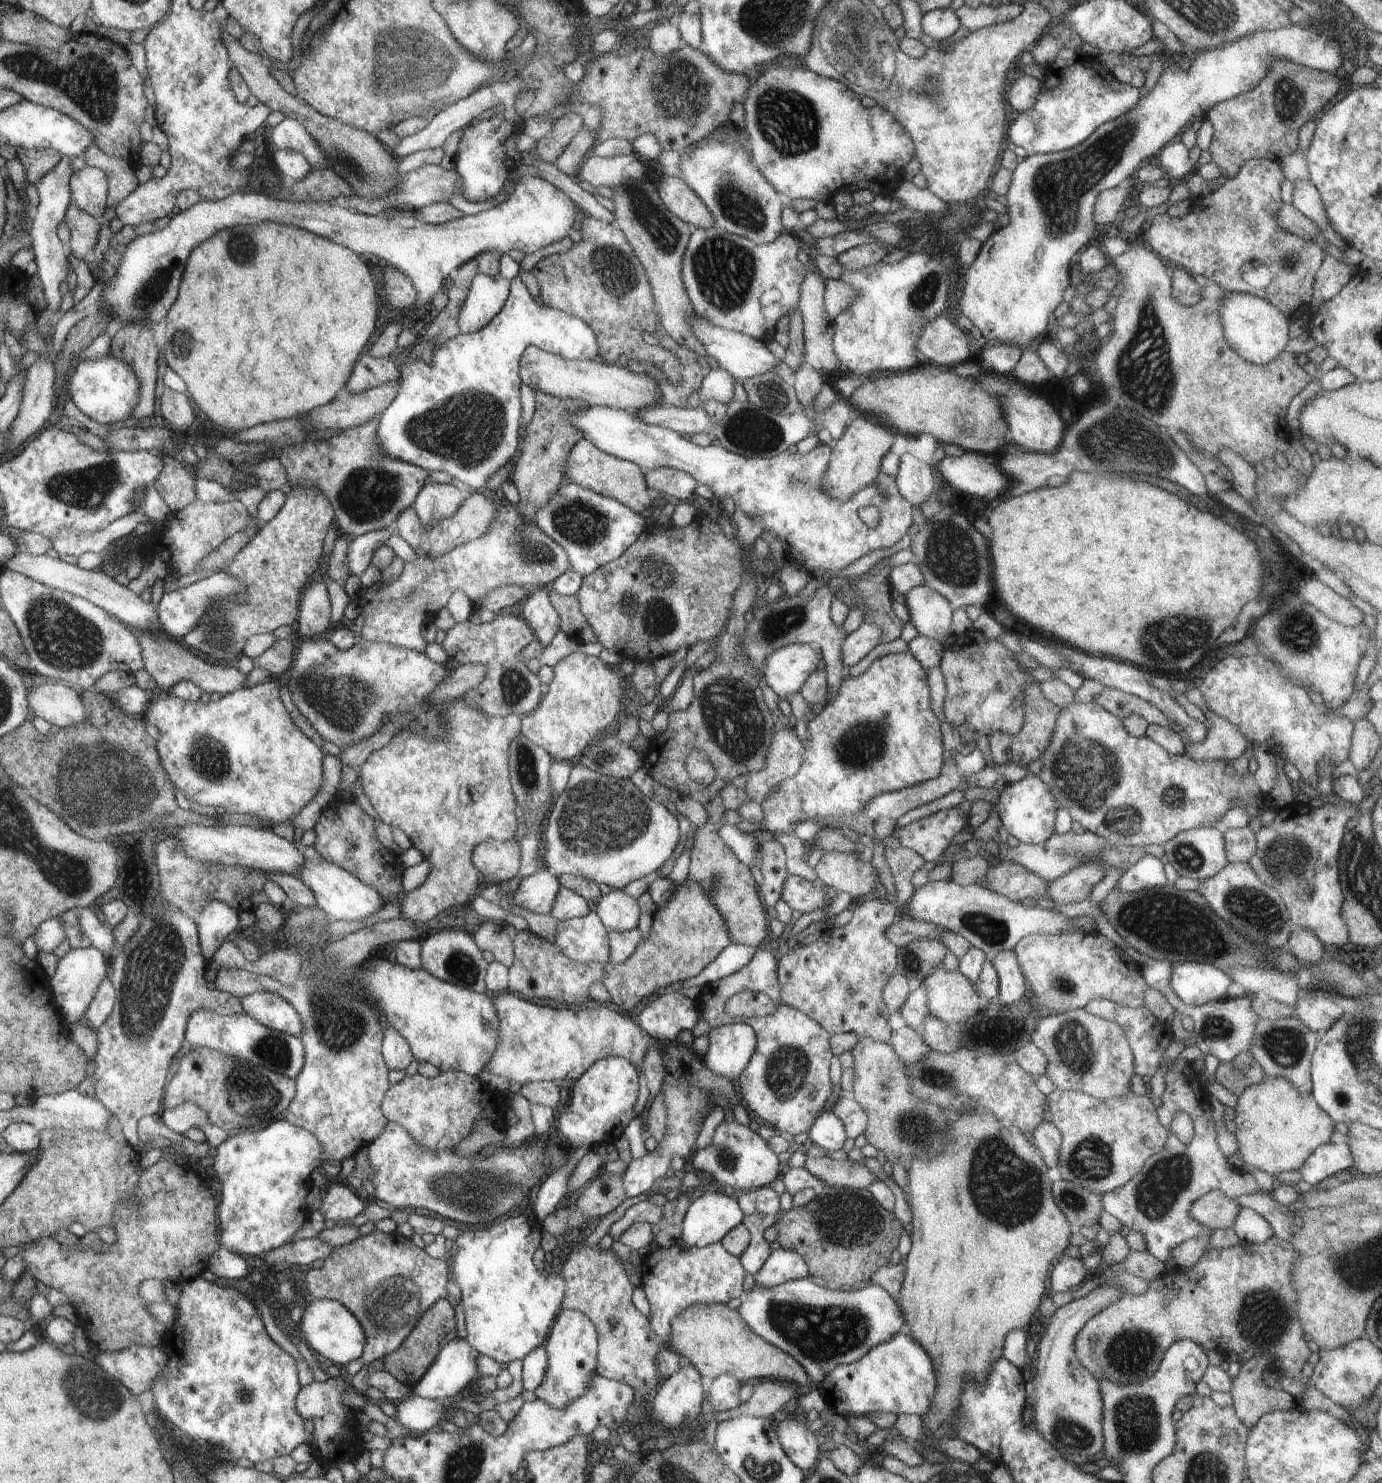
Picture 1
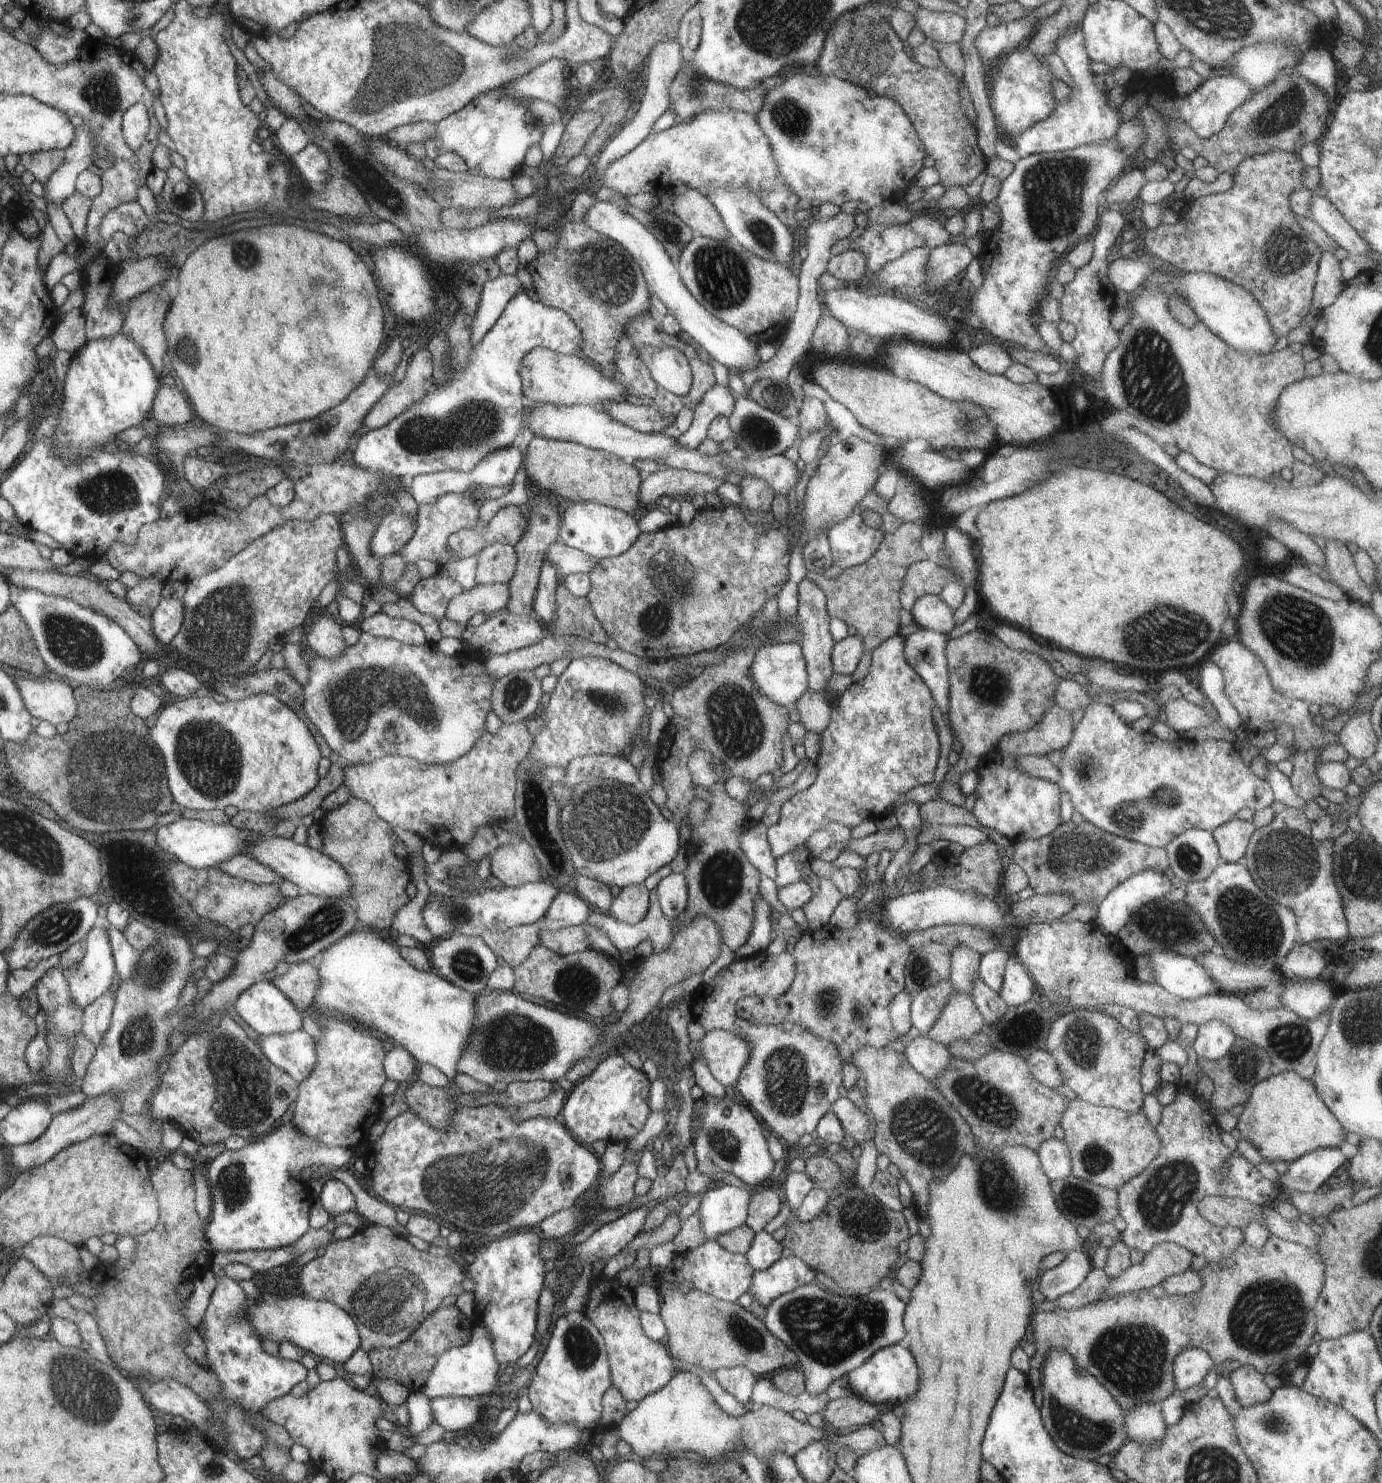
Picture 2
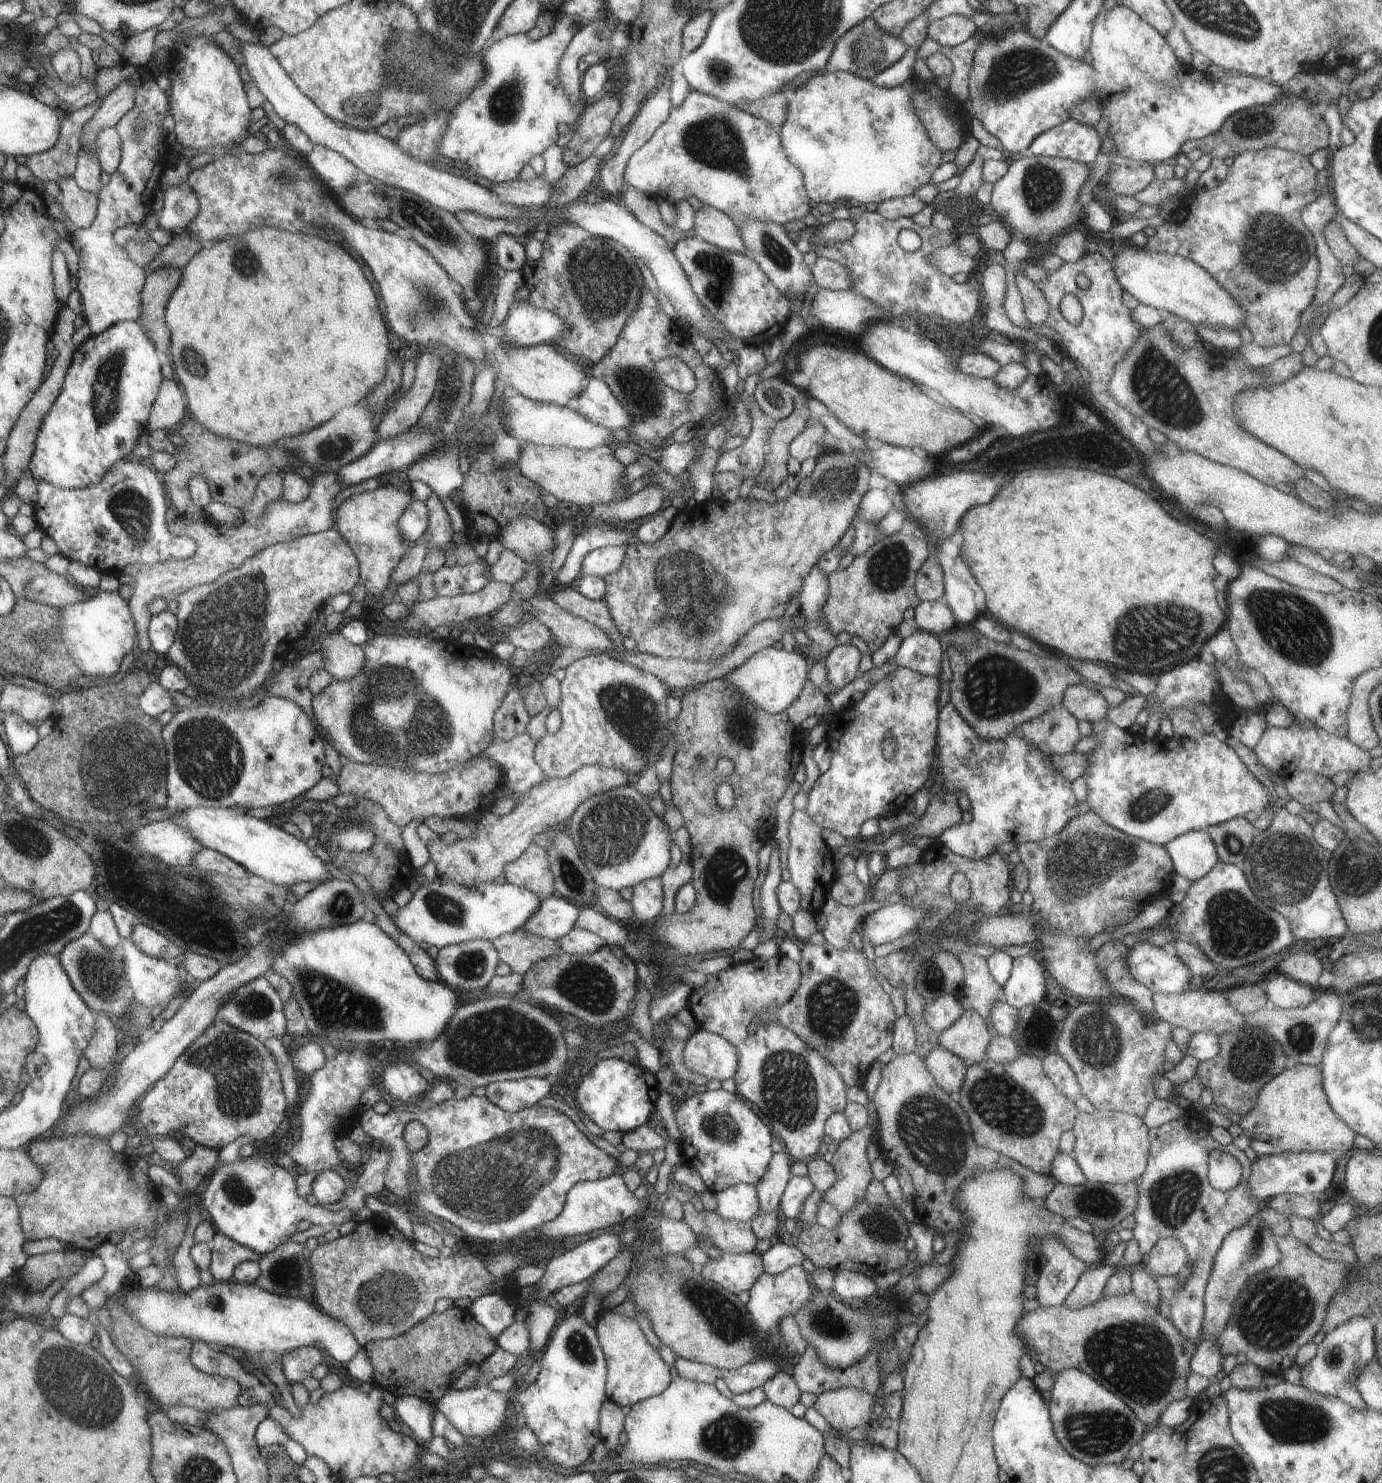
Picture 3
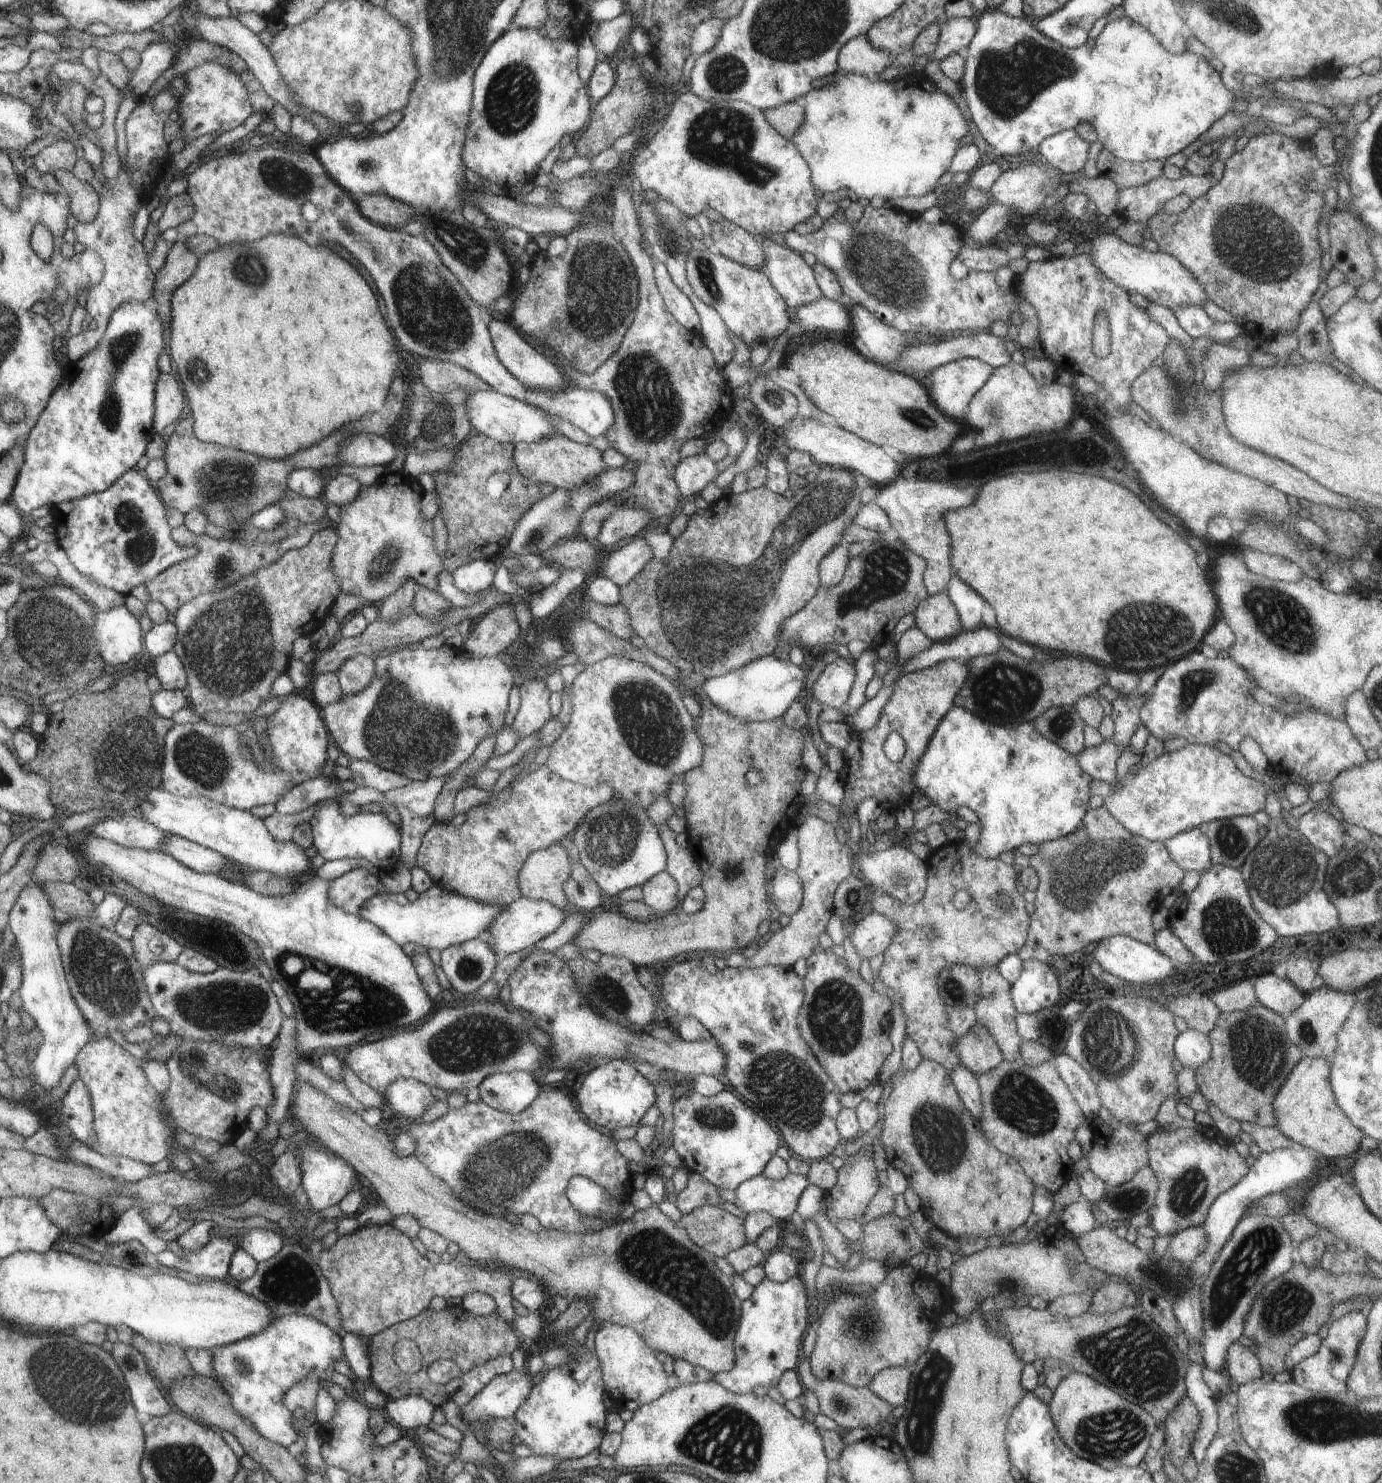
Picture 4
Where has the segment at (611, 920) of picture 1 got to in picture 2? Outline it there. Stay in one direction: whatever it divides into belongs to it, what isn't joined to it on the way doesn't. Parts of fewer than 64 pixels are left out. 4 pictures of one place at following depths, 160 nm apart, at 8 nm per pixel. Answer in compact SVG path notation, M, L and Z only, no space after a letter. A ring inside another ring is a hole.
M644 884L628 886L613 898L607 914L624 924L637 924L646 916L649 908L649 892Z

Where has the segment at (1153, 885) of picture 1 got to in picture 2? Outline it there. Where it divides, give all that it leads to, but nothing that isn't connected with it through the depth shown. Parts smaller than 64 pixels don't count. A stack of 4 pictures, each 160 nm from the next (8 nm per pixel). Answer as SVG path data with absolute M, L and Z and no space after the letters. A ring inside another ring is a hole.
M1146 868L1146 870L1142 870L1142 872L1134 874L1134 876L1130 876L1128 880L1120 882L1120 884L1118 884L1118 886L1116 886L1116 888L1098 904L1097 916L1094 924L1100 932L1115 936L1118 930L1122 930L1124 926L1129 925L1132 921L1132 916L1134 916L1142 906L1169 897L1169 894L1173 889L1173 884L1164 873L1154 872L1154 870Z

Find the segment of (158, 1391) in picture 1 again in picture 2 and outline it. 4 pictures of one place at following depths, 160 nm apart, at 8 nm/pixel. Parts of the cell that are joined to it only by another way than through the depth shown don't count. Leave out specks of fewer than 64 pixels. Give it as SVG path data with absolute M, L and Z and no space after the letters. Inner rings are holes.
M291 1246L276 1249L250 1250L244 1252L221 1252L213 1249L212 1272L216 1276L217 1286L210 1296L208 1309L203 1317L205 1333L202 1336L206 1346L206 1358L210 1362L208 1370L218 1376L222 1384L222 1398L204 1400L212 1418L220 1424L224 1438L232 1446L236 1455L244 1461L259 1455L263 1448L264 1434L256 1428L258 1418L264 1420L264 1408L276 1400L289 1394L293 1387L302 1380L307 1380L308 1371L300 1362L283 1358L280 1354L268 1354L262 1347L254 1324L248 1314L249 1300L241 1285L228 1278L223 1272L227 1264L244 1264L254 1272L266 1272L278 1266L288 1266L295 1263L298 1256Z

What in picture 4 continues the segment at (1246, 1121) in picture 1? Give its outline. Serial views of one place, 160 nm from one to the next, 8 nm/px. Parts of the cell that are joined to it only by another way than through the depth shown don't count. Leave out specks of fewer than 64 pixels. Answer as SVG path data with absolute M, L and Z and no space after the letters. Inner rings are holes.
M1304 1058L1300 1060L1292 1070L1290 1074L1286 1076L1284 1084L1280 1086L1272 1106L1274 1106L1274 1112L1276 1112L1276 1126L1284 1137L1292 1140L1293 1143L1300 1144L1300 1146L1306 1147L1310 1151L1314 1151L1317 1156L1350 1156L1352 1158L1361 1151L1360 1142L1365 1138L1364 1132L1358 1130L1348 1118L1344 1116L1344 1112L1338 1108L1336 1104L1336 1098L1334 1098L1334 1092L1332 1092L1332 1086L1330 1086L1330 1064L1326 1058Z

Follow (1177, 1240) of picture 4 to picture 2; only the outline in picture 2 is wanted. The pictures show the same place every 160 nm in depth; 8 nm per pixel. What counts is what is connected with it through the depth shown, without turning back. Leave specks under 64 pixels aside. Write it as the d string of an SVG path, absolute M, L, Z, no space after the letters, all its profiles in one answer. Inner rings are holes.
M1175 1243L1156 1244L1144 1256L1140 1264L1132 1265L1128 1270L1120 1272L1120 1276L1112 1278L1108 1290L1102 1294L1100 1300L1116 1298L1122 1294L1138 1292L1160 1285L1165 1278L1189 1270L1195 1257L1190 1250Z

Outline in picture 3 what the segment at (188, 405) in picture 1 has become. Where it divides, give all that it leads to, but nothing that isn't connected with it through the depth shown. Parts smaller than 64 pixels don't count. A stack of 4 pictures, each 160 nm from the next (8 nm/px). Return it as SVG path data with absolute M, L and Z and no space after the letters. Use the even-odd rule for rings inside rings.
M174 379L164 380L159 388L155 406L152 406L148 431L158 429L174 431L177 424L186 416L186 404L181 386Z

